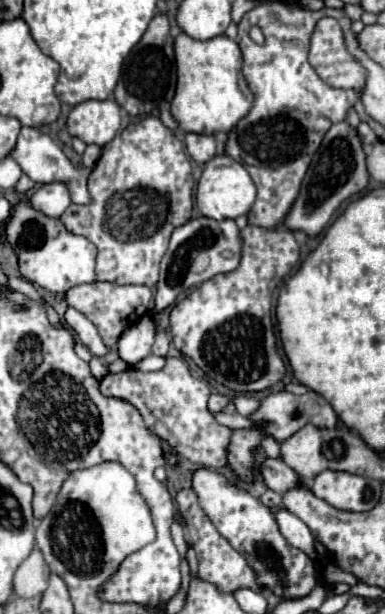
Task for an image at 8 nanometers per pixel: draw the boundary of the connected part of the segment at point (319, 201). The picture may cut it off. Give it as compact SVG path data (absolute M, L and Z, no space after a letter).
M345 120L333 124L313 156L313 162L301 186L301 194L285 218L285 228L303 230L309 236L317 236L329 224L333 212L341 206L341 202L365 190L367 182L369 176L365 168L365 152L361 148L357 130Z

